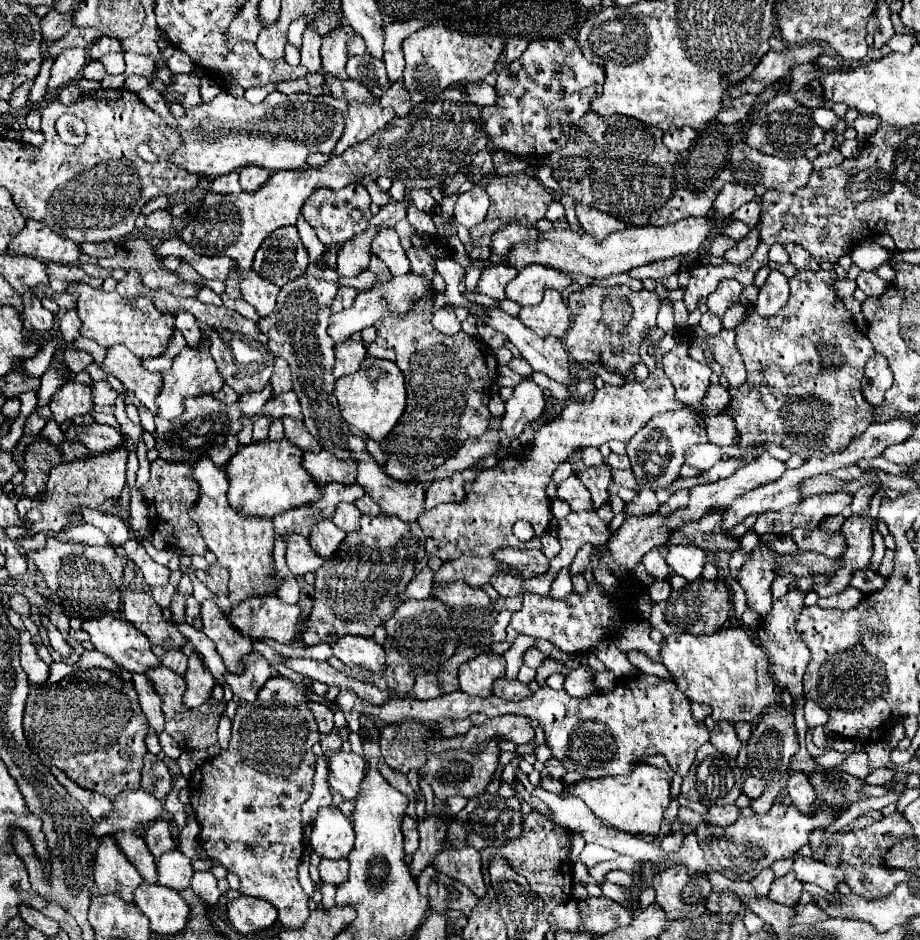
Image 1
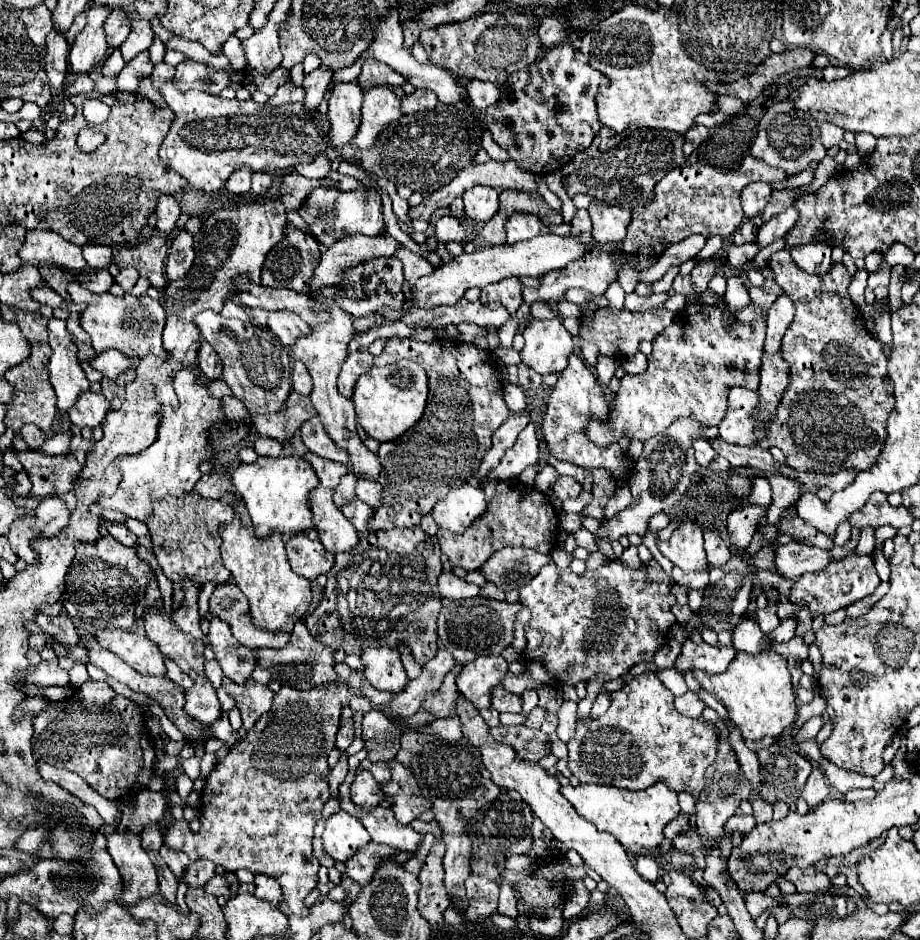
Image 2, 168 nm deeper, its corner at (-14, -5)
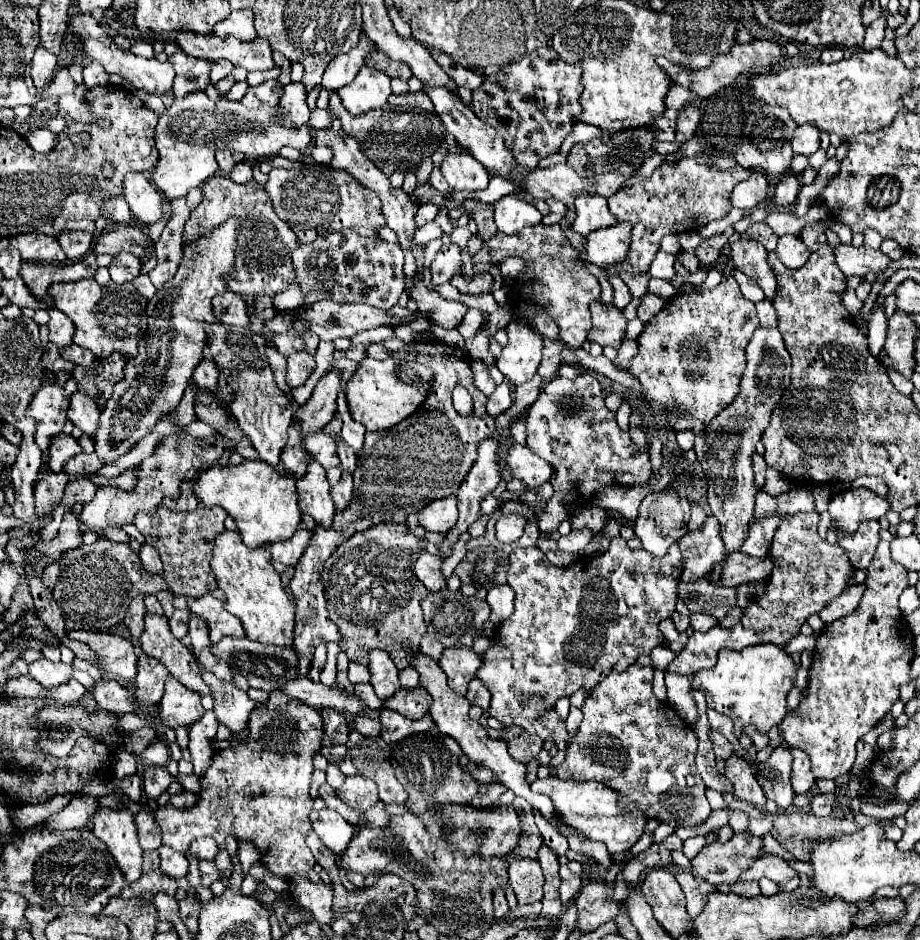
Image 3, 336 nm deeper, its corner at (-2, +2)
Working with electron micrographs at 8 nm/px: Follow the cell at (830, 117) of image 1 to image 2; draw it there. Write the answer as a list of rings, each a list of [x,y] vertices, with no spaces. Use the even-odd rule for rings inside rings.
[[[828,121],[820,123],[820,133],[822,133],[822,141],[824,141],[826,149],[840,145],[840,141],[844,139],[844,129],[834,123],[828,123]]]

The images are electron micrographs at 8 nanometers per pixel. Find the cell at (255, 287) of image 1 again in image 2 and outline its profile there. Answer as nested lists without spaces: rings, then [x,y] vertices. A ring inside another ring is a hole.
[[[272,311],[268,315],[268,329],[284,343],[292,345],[294,337],[310,333],[310,327],[292,311]]]

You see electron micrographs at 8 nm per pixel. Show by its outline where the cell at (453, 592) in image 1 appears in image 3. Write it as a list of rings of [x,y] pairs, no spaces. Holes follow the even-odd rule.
[[[422,550],[418,554],[418,560],[414,564],[414,574],[418,576],[418,580],[430,590],[430,592],[438,592],[442,588],[446,588],[446,580],[440,574],[440,556],[430,554],[428,550]]]

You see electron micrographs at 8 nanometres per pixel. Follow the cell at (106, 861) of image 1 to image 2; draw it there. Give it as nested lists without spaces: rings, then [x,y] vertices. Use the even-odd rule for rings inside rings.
[[[132,831],[110,833],[108,853],[112,855],[124,879],[124,897],[122,897],[124,903],[134,905],[138,899],[148,897],[158,889],[156,869],[140,845],[138,833],[132,833]]]

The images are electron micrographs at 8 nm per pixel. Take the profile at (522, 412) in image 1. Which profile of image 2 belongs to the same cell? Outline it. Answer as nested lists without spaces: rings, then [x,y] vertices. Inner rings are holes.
[[[530,421],[524,431],[518,435],[516,443],[512,449],[508,449],[508,453],[504,455],[504,461],[500,461],[500,465],[496,469],[492,469],[492,473],[488,473],[486,479],[500,479],[500,481],[508,481],[512,477],[518,477],[528,465],[538,463],[540,457],[540,447],[538,447],[538,433],[536,433],[536,423]]]

